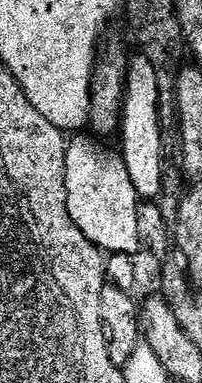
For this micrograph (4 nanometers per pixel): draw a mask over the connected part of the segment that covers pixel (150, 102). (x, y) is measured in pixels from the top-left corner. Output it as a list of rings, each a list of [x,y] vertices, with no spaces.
[[[136,57],[131,60],[128,68],[128,82],[124,95],[124,113],[122,116],[122,136],[124,135],[124,147],[122,154],[126,161],[126,169],[130,169],[130,181],[134,181],[134,189],[141,200],[156,201],[160,198],[160,190],[163,188],[163,147],[160,140],[159,125],[159,73],[148,59]]]

